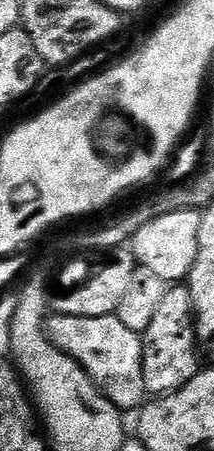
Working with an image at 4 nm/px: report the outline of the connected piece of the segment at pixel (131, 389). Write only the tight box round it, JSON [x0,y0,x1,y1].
[46,313,148,412]

